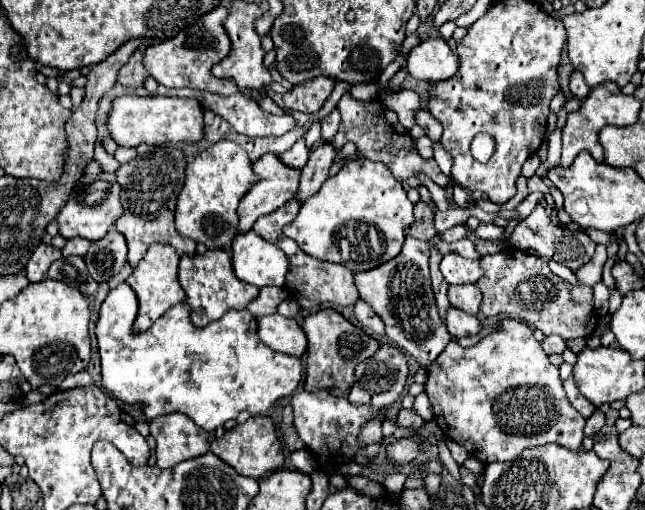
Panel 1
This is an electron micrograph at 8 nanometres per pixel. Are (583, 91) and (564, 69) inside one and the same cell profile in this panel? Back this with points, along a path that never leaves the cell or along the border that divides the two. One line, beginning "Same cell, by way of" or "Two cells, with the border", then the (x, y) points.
Two cells, with the border (575, 70), (570, 76), (569, 89), (571, 89), (571, 93), (573, 93), (573, 95), (575, 95), (576, 98)

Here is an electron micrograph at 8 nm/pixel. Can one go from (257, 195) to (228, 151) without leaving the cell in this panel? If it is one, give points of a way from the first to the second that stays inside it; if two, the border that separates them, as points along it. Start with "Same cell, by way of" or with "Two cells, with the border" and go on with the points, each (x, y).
Two cells, with the border (238, 234), (237, 207), (239, 201), (251, 188), (251, 185), (254, 184), (254, 180), (257, 179), (254, 170), (252, 170), (252, 162)

